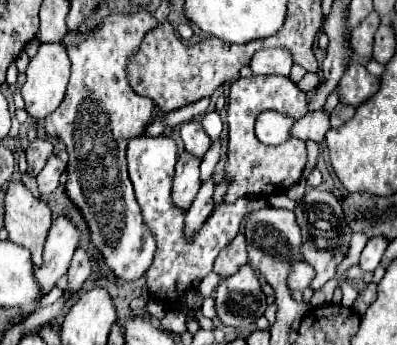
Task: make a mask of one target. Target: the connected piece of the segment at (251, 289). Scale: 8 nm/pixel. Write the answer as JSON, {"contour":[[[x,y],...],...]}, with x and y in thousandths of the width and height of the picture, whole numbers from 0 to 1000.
{"contour":[[[627,765],[552,817],[542,841],[542,887],[557,933],[587,951],[627,951],[642,922],[662,916],[673,893],[668,852]]]}

